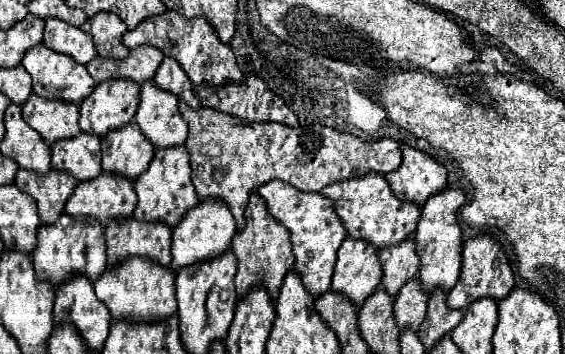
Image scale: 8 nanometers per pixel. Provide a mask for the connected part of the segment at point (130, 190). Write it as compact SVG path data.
M102 172L96 180L92 182L80 182L66 202L64 212L68 212L72 218L94 218L98 224L106 224L108 220L120 220L120 218L130 218L136 208L136 192L134 184L118 174L108 174Z

